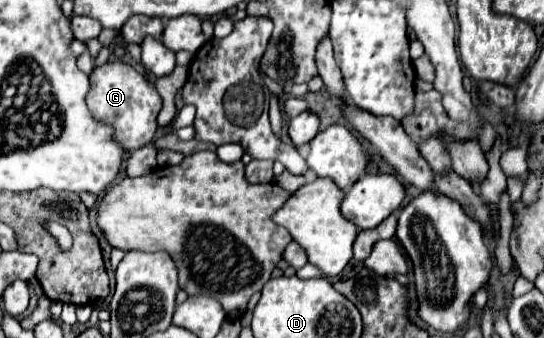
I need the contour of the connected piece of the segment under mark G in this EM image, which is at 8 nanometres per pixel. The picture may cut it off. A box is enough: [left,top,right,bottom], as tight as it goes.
[86,61,162,151]

